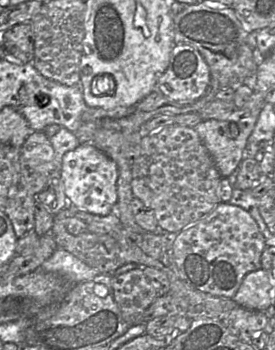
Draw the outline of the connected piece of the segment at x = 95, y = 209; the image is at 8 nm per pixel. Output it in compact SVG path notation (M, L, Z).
M92 143L80 144L76 149L66 152L63 156L60 173L68 204L100 216L106 216L116 210L118 166L106 153Z

